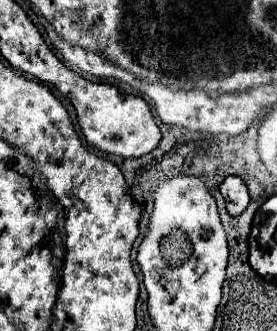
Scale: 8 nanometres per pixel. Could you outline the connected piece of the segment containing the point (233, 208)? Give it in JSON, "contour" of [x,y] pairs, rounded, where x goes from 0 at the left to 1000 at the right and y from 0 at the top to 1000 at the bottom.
{"contour":[[[819,535],[805,553],[798,553],[798,589],[819,613],[819,637],[827,650],[870,650],[884,637],[884,625],[899,619],[899,577],[892,577],[892,559],[877,553],[870,535]]]}

